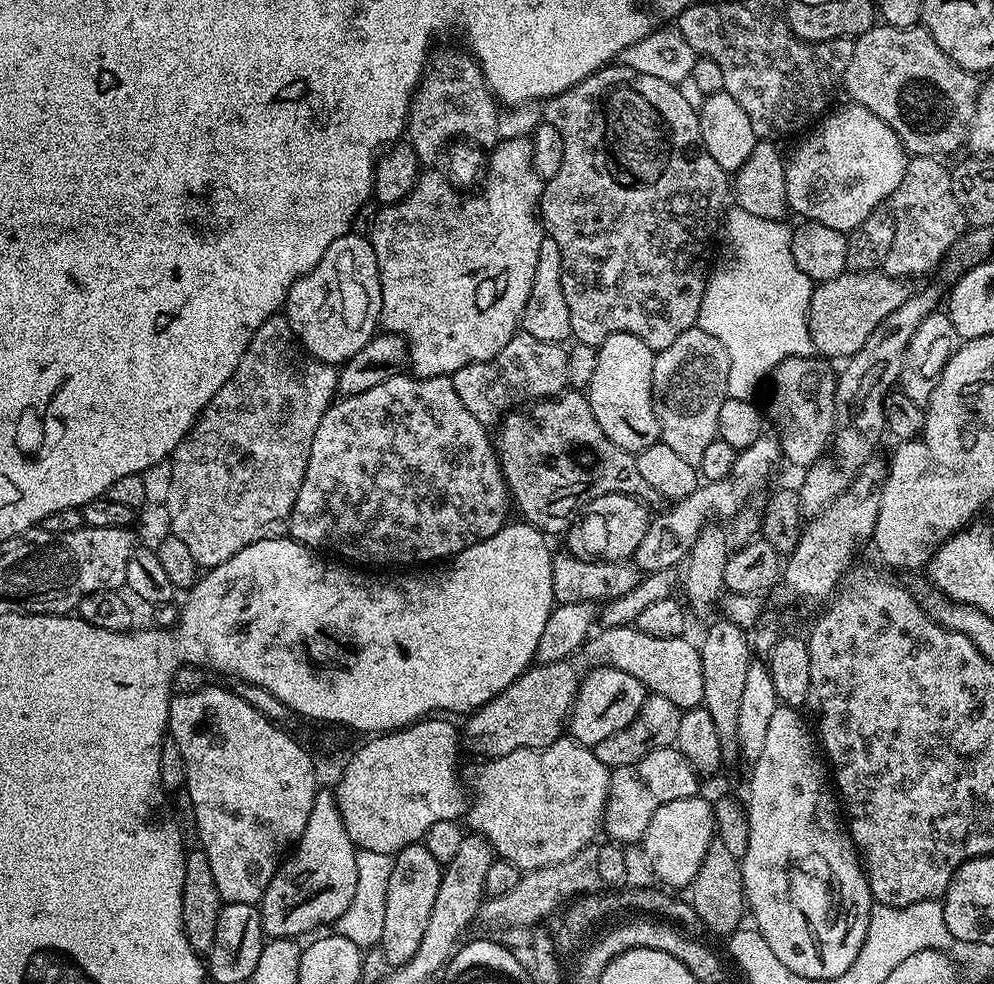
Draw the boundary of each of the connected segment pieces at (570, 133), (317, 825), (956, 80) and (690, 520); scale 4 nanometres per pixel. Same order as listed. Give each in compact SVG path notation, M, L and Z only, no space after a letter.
M613 62L606 68L599 68L597 72L590 74L582 82L575 84L574 87L567 88L562 94L549 96L547 100L543 101L542 108L544 108L544 116L542 116L543 123L554 126L558 130L558 134L562 134L563 154L562 166L559 168L558 174L554 174L554 178L550 178L545 183L544 193L540 199L540 211L538 215L547 239L558 242L558 254L562 254L562 294L566 294L566 306L570 310L572 336L575 337L579 343L598 346L606 338L610 338L610 334L634 334L638 338L642 338L642 342L646 342L646 346L650 346L654 350L670 346L670 342L674 342L679 336L686 334L686 330L696 327L698 310L702 306L704 291L710 279L710 271L708 272L708 251L712 248L712 235L715 234L716 227L718 227L719 224L721 227L722 213L725 211L726 205L730 200L729 173L724 172L722 166L718 166L718 162L714 162L714 158L710 158L710 154L702 142L702 134L700 133L700 113L698 109L694 106L690 106L690 102L686 102L686 98L682 98L682 94L677 85L671 84L670 82L662 82L662 78L654 78L650 74L638 74L638 70L628 68L619 62Z
M317 791L306 830L293 852L277 868L259 905L265 935L270 938L298 938L322 924L335 923L357 889L356 854L357 849L337 808L335 793Z
M880 22L862 35L855 37L852 46L850 66L846 66L844 88L855 103L866 106L904 143L905 152L912 156L935 156L948 158L951 152L965 147L968 142L968 131L975 118L975 104L978 91L978 80L973 73L962 70L934 42L927 28L895 28Z
M771 434L762 435L757 442L754 442L754 445L741 449L737 453L734 467L726 479L703 483L688 496L677 499L668 512L664 512L658 517L655 515L649 521L646 535L632 557L641 573L647 574L676 568L679 565L678 562L683 563L691 552L694 542L697 541L698 534L709 523L711 517L709 514L716 513L732 518L743 511L751 496L765 486L781 458L779 439Z

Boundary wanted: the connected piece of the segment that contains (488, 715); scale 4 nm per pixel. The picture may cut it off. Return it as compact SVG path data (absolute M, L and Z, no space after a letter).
M635 626L606 628L597 631L574 658L529 667L502 694L465 719L468 721L464 728L462 724L463 735L465 732L470 742L480 743L483 755L488 758L505 756L519 748L550 746L565 735L572 705L580 691L580 668L589 666L607 666L634 674L649 693L670 698L682 710L698 708L704 703L702 658L695 643L691 644L684 636L650 638L650 634L642 634Z

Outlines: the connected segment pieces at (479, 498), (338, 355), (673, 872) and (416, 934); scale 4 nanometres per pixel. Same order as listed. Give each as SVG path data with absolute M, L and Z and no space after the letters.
M401 374L382 382L382 386L373 386L371 390L365 390L362 394L337 399L326 410L322 422L318 422L318 431L314 433L314 446L310 446L310 458L306 466L306 474L302 478L302 490L298 490L292 517L288 519L287 535L313 550L329 548L330 551L345 556L348 559L345 561L355 562L357 565L424 564L423 566L428 566L433 562L443 562L457 556L462 550L498 534L498 530L504 527L509 519L510 493L488 432L489 429L480 424L478 418L474 418L474 414L466 410L466 406L462 406L462 398L458 398L458 390L454 390L451 379L447 376L419 377L415 374Z
M349 234L330 242L330 250L322 254L318 266L314 266L314 270L300 276L294 286L290 286L282 312L304 351L310 352L322 362L339 366L354 354L358 354L358 350L362 350L362 346L366 346L366 342L370 342L372 337L377 335L381 310L382 286L371 239L364 237L363 240L360 236Z
M697 794L658 806L658 810L654 810L654 818L650 818L650 826L646 826L644 831L642 847L646 858L652 860L656 880L669 890L687 889L717 835L713 801L702 797Z
M424 843L411 844L401 852L395 853L390 870L390 883L386 885L386 914L382 921L382 938L378 947L386 954L386 962L392 968L401 968L414 958L422 942L422 934L426 934L426 922L430 922L430 910L434 910L434 898L438 898L440 885L441 864L436 861L434 854L426 850Z

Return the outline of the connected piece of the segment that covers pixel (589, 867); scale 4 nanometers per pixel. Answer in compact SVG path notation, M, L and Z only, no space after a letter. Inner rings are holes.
M595 847L583 848L574 858L566 862L558 862L550 866L533 868L525 871L520 877L518 886L506 890L506 894L488 898L480 905L479 919L488 924L502 924L505 929L525 928L533 926L548 915L559 913L564 905L578 896L586 896L589 892L601 891L604 884L604 868L596 857Z

